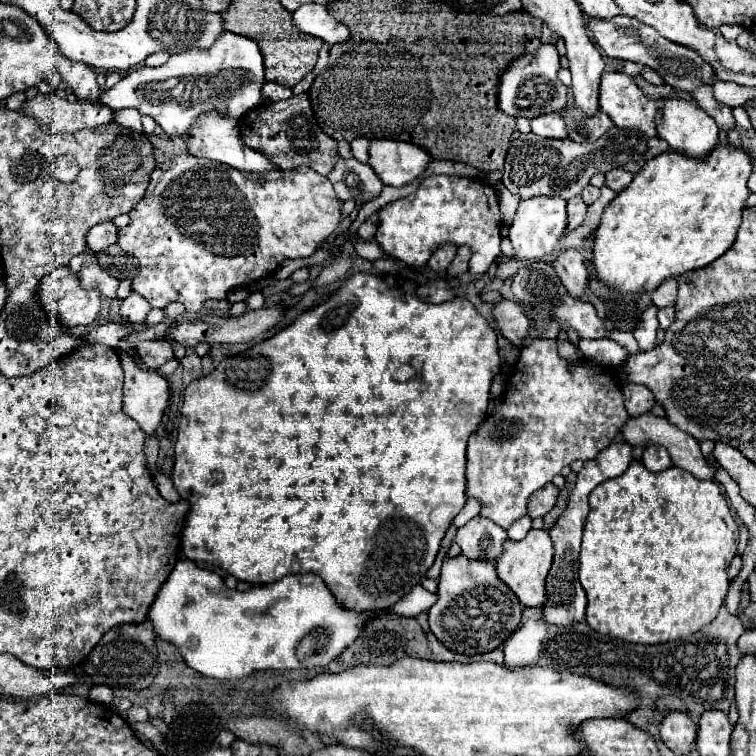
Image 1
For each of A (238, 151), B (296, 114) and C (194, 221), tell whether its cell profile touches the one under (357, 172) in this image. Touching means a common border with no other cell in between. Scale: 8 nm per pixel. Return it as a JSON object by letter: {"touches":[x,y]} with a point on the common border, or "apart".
{"A":"apart","B":{"touches":[333,166]},"C":{"touches":[333,189]}}

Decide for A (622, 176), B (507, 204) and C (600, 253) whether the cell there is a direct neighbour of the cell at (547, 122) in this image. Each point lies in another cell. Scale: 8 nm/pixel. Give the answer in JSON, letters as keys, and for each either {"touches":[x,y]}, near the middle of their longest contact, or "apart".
{"A":"apart","B":"apart","C":"apart"}

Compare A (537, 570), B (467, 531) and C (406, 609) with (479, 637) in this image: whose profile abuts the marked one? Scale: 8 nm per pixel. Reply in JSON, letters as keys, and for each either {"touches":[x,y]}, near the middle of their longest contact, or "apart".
{"A":{"touches":[507,585]},"B":{"touches":[476,559]},"C":{"touches":[434,603]}}

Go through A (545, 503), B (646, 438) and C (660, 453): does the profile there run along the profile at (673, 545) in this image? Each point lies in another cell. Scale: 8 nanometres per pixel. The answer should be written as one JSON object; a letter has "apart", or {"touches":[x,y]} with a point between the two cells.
{"A":"apart","B":{"touches":[690,473]},"C":{"touches":[653,471]}}

